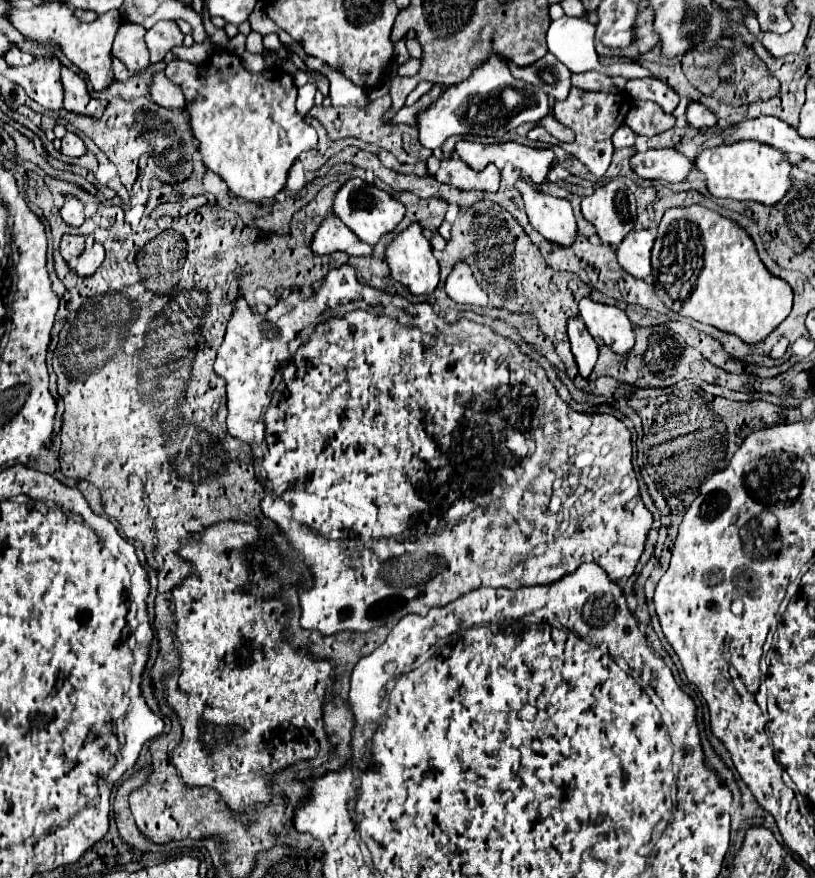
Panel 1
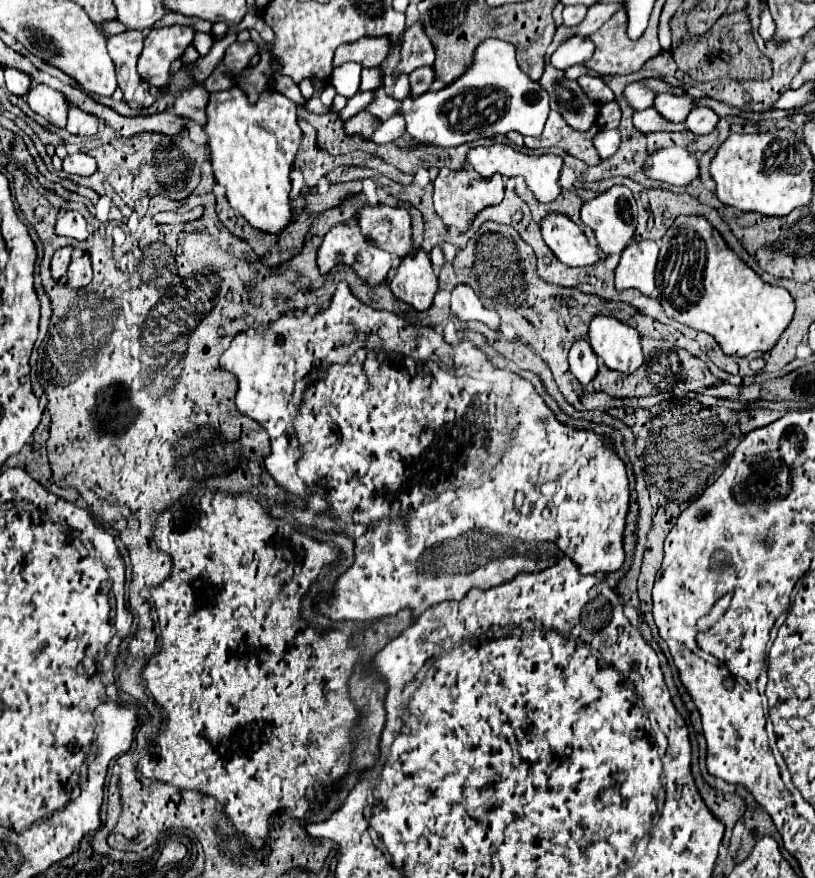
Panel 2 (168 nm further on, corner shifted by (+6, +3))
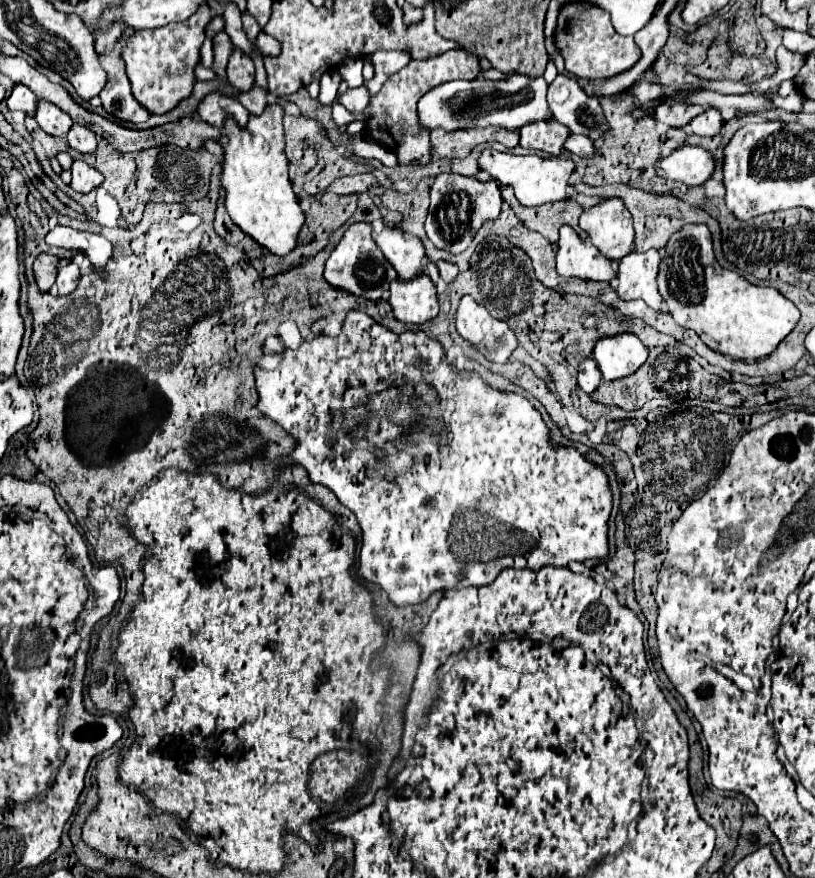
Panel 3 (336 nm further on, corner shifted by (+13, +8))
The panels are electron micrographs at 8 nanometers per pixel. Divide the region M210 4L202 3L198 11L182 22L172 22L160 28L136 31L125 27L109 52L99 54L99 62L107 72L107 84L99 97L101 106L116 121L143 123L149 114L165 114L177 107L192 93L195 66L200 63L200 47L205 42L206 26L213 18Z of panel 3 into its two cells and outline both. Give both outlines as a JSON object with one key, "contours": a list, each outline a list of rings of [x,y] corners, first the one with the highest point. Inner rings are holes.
{"contours":[[[[202,3],[198,11],[192,14],[190,18],[182,20],[182,22],[172,22],[160,28],[138,30],[127,41],[126,47],[121,53],[125,62],[126,75],[131,82],[134,99],[138,100],[139,104],[146,107],[150,113],[165,114],[165,112],[177,107],[177,104],[192,93],[193,85],[197,80],[195,66],[200,63],[200,47],[205,42],[205,29],[213,15],[211,5]]],[[[125,27],[114,47],[109,52],[99,54],[100,65],[107,72],[107,84],[99,97],[101,106],[112,114],[116,121],[140,124],[146,121],[151,113],[134,99],[131,82],[126,75],[125,62],[121,56],[127,41],[134,33],[136,29]]]]}

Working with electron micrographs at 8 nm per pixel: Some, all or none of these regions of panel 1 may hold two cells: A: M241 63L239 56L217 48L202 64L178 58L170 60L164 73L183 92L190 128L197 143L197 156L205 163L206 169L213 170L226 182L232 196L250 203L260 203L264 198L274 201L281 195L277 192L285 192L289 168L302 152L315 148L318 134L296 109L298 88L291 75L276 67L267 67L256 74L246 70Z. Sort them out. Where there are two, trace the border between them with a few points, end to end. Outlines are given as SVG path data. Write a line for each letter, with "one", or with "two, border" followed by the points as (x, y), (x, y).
A: one

